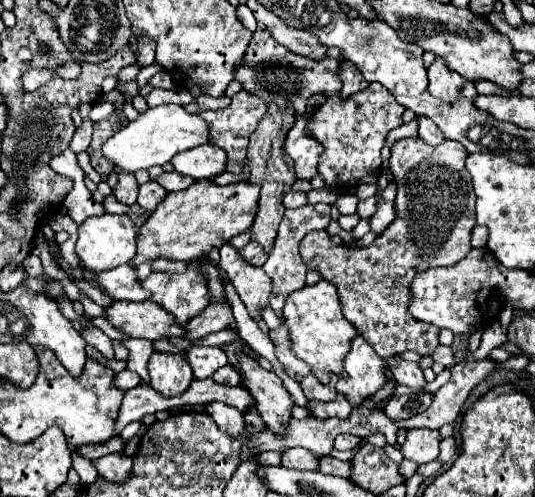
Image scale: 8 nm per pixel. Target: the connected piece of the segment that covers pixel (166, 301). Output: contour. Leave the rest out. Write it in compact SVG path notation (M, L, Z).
M193 261L185 273L151 273L143 289L151 293L151 301L173 315L177 325L185 325L209 305L205 277Z

